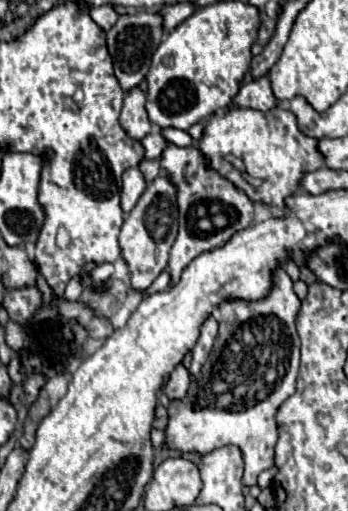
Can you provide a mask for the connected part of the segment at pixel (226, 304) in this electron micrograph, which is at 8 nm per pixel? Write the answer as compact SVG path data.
M278 266L272 274L272 288L260 300L224 300L218 306L220 332L210 352L210 360L204 364L204 374L200 376L200 386L190 386L186 398L170 400L168 406L168 424L166 424L166 440L164 444L178 452L194 452L208 454L220 446L234 444L240 448L244 458L244 484L254 486L256 478L262 470L274 466L274 446L278 440L278 424L276 412L286 398L290 398L296 390L296 374L300 366L300 338L296 332L296 312L300 308L300 300L292 290L292 280Z

